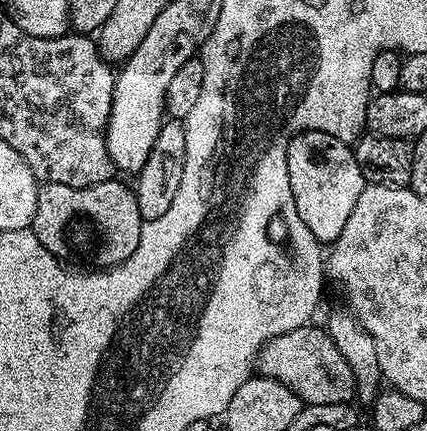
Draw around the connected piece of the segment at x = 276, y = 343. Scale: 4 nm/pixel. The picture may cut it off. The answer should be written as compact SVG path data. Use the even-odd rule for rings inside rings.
M314 325L292 328L292 332L284 332L265 342L258 350L257 373L263 378L280 380L280 384L296 392L296 396L307 406L350 402L356 394L352 368L348 368L348 360L340 356L340 348L332 344L325 329Z

